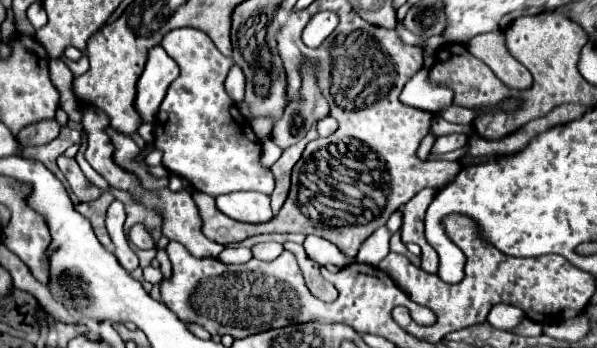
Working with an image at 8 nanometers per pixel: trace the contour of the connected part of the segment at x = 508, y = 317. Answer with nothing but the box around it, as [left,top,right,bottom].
[487,303,524,330]

